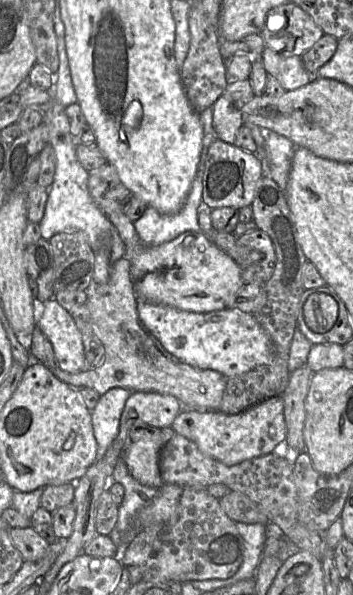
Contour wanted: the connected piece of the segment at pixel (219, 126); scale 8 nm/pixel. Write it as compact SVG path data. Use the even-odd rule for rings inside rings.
M223 93L212 106L213 127L217 139L234 144L238 129L243 125L242 114L230 95Z

